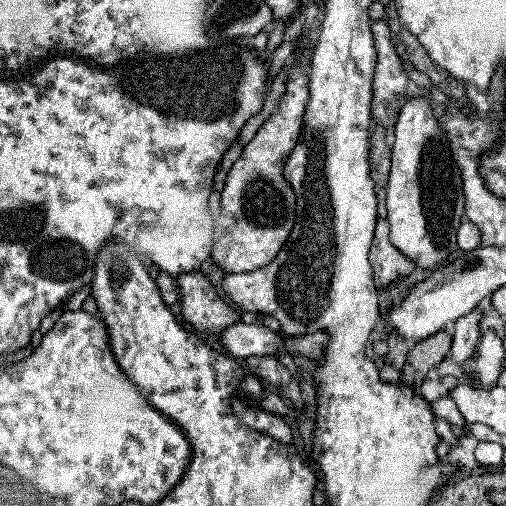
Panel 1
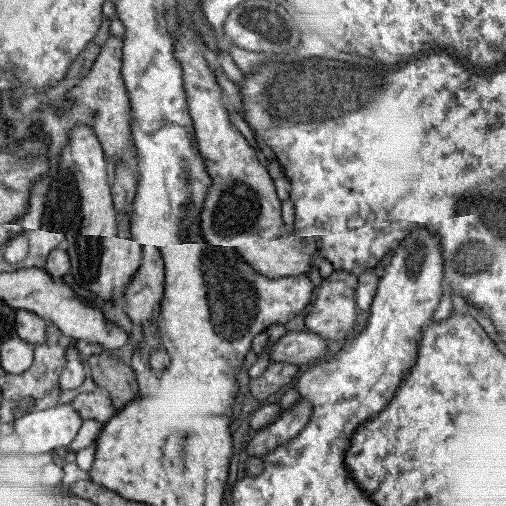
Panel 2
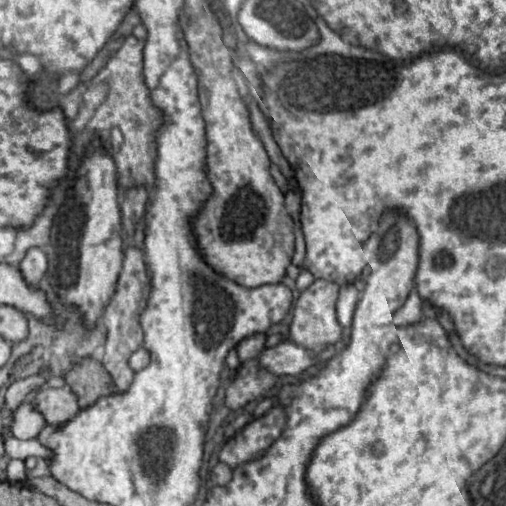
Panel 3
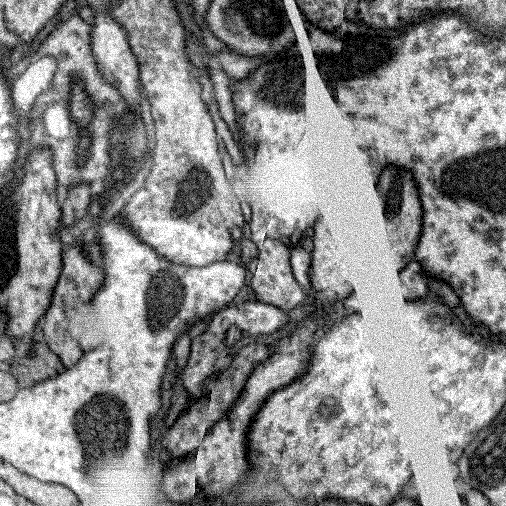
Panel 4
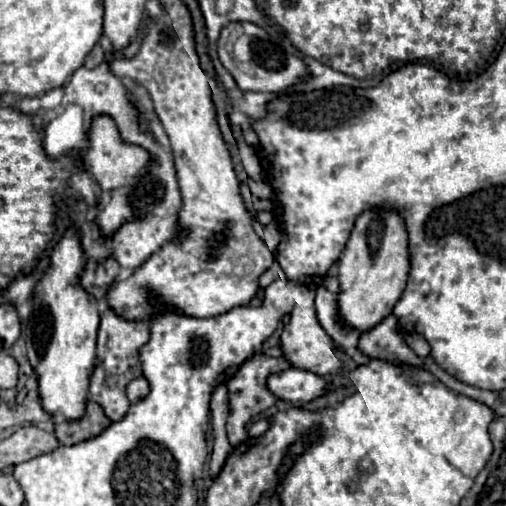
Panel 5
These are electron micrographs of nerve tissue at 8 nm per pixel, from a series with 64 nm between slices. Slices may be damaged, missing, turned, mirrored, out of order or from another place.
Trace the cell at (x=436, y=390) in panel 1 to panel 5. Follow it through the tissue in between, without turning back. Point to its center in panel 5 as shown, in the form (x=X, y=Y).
(x=30, y=442)

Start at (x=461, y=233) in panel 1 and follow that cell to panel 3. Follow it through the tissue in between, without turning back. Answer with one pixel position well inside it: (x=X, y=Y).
(x=35, y=265)

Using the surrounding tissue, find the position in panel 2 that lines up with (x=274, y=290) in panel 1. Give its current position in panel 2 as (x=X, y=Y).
(x=259, y=301)

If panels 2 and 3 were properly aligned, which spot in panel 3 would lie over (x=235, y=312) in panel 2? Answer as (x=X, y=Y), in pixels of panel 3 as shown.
(x=213, y=319)

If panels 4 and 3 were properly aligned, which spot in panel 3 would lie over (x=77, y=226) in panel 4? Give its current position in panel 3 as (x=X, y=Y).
(x=133, y=244)

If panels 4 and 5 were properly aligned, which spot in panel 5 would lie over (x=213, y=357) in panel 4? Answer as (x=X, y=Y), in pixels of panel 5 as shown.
(x=250, y=405)

